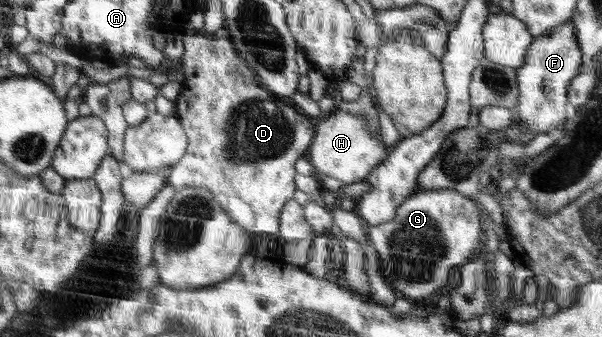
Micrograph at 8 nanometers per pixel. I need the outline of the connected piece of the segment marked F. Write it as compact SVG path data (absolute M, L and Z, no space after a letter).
M562 24L545 37L535 37L529 49L523 66L516 69L518 80L518 104L515 107L517 122L520 129L533 136L540 132L547 133L558 126L563 127L567 122L569 109L567 89L571 79L579 74L583 56L577 40L575 40L574 24Z

